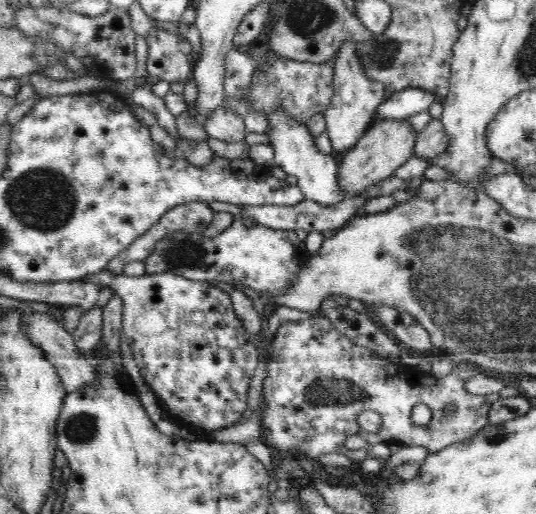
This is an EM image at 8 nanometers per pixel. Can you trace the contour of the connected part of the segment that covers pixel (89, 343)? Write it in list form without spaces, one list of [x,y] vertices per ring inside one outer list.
[[[100,307],[85,311],[76,322],[76,330],[71,334],[76,346],[86,355],[101,344],[103,337],[103,310]]]

